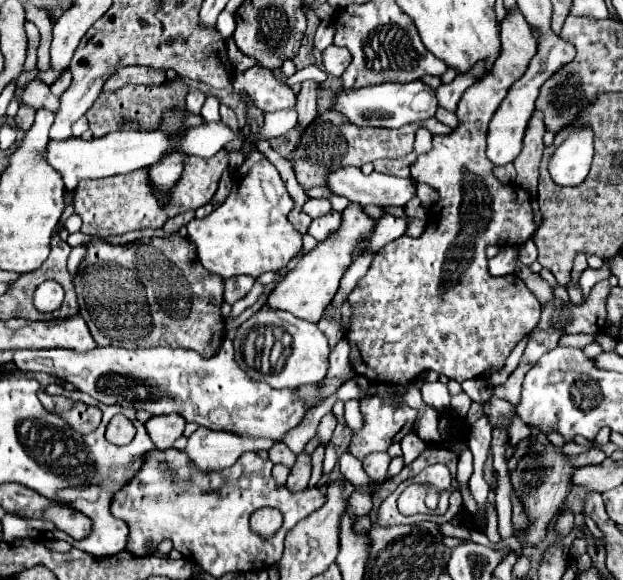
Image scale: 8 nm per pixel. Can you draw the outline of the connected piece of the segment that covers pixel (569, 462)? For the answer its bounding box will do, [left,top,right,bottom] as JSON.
[510,437,604,547]

